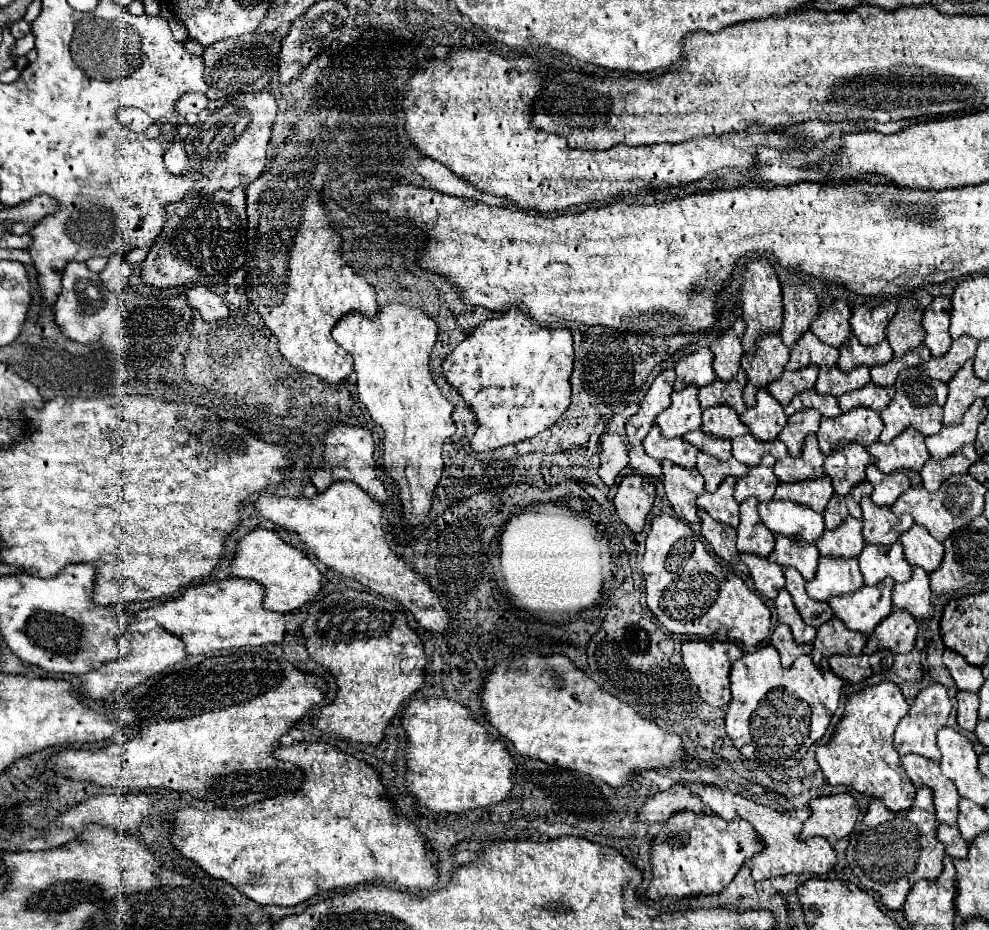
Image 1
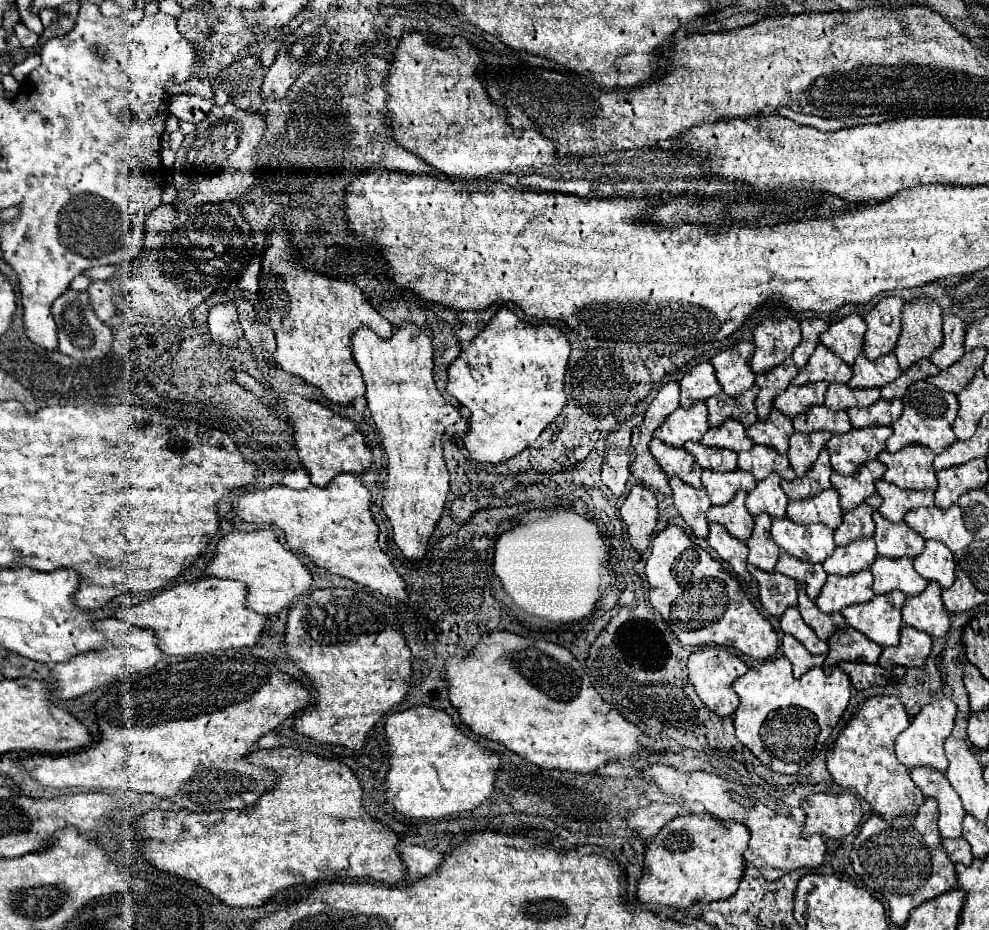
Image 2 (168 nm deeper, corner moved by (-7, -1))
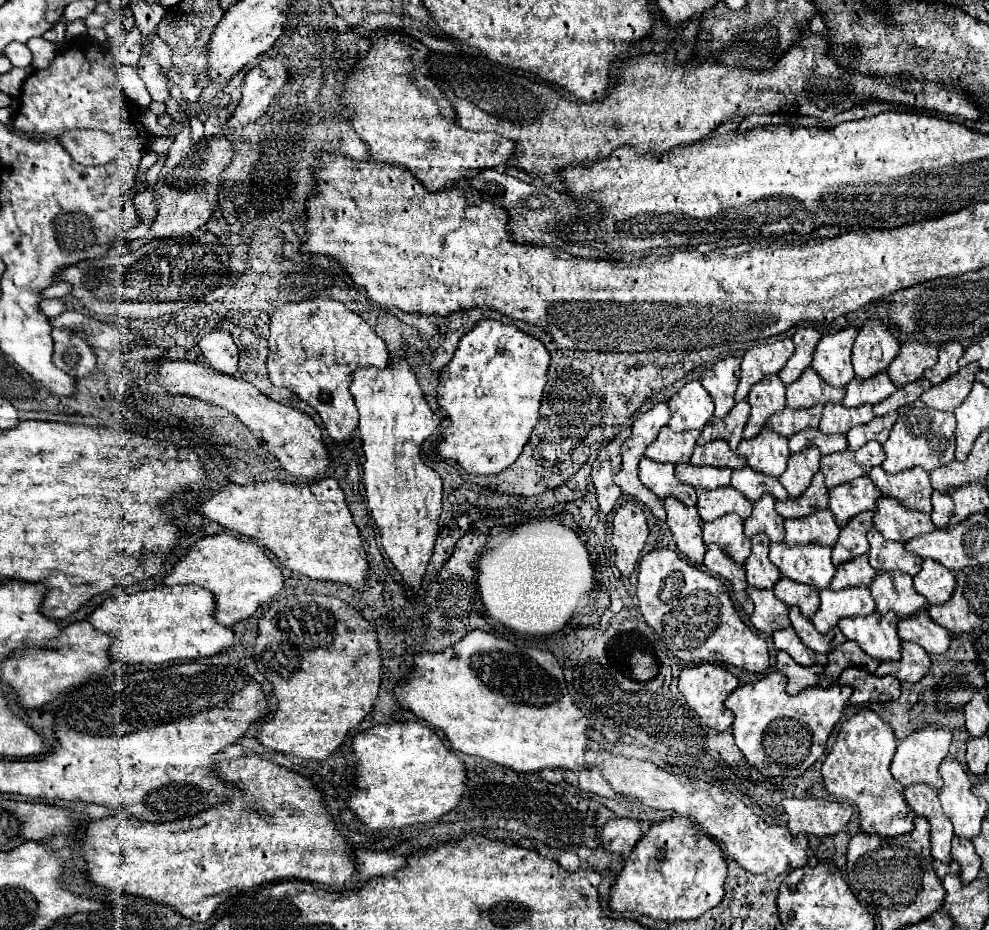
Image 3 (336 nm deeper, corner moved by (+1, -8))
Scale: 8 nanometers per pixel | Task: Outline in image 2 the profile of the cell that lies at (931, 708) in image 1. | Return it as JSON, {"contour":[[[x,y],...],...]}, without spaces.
{"contour":[[[937,699],[929,705],[925,705],[919,715],[913,717],[911,725],[897,737],[895,741],[895,753],[897,753],[897,759],[907,767],[907,769],[913,769],[913,767],[921,767],[921,765],[927,765],[927,767],[933,767],[937,771],[945,771],[947,769],[947,757],[945,757],[945,751],[943,751],[943,743],[947,741],[947,737],[951,735],[953,731],[953,721],[955,721],[955,703],[949,701],[949,699]]]}

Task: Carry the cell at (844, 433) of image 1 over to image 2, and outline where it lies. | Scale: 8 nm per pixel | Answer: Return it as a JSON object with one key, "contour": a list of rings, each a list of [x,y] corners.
{"contour":[[[891,427],[853,429],[845,435],[833,435],[827,443],[831,465],[841,475],[859,471],[865,463],[877,459],[885,451],[885,441],[891,437]]]}

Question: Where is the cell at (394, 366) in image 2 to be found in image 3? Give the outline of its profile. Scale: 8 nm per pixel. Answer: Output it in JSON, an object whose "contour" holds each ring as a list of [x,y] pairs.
{"contour":[[[403,358],[387,364],[387,368],[357,368],[351,376],[351,394],[357,398],[359,436],[365,452],[363,480],[367,508],[381,530],[383,548],[389,560],[413,590],[419,590],[425,576],[441,514],[441,478],[433,468],[421,464],[419,448],[443,418],[431,410],[429,402],[419,392],[423,390],[417,374]]]}

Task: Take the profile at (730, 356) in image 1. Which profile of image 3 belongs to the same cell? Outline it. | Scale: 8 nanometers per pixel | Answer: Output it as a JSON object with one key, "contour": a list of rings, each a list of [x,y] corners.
{"contour":[[[739,358],[719,360],[701,376],[705,390],[711,394],[715,402],[715,416],[719,418],[723,418],[735,406],[733,396],[739,384],[739,362]]]}

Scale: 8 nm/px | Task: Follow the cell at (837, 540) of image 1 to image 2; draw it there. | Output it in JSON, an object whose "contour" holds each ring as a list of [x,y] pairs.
{"contour":[[[859,539],[845,547],[837,547],[829,561],[823,563],[823,569],[829,575],[847,575],[847,573],[859,573],[871,567],[871,563],[877,557],[875,541],[873,539]]]}

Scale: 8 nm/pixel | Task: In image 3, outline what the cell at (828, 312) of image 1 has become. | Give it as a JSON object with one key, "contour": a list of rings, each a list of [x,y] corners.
{"contour":[[[843,328],[835,334],[823,336],[815,348],[811,366],[833,386],[845,386],[855,378],[851,366],[851,348],[857,332],[857,328]]]}

